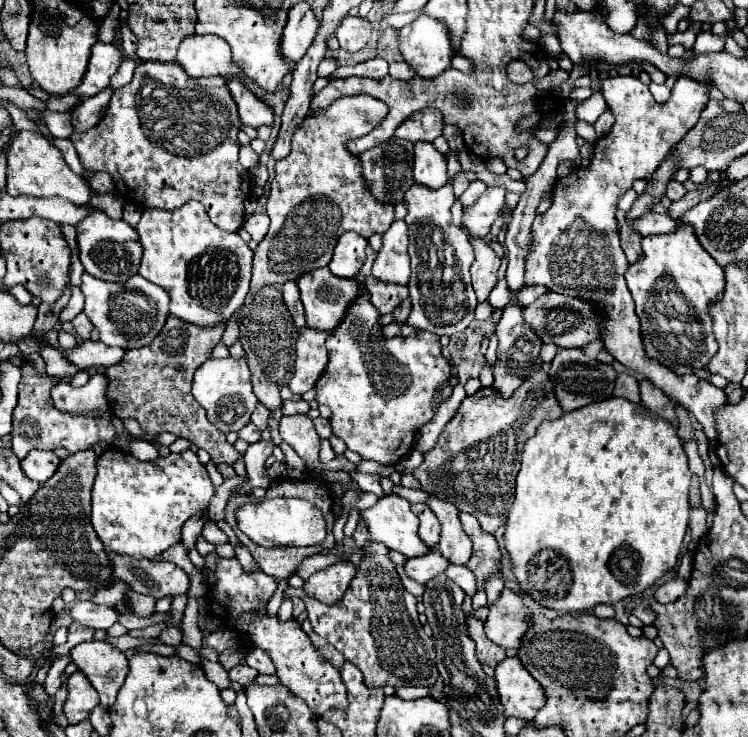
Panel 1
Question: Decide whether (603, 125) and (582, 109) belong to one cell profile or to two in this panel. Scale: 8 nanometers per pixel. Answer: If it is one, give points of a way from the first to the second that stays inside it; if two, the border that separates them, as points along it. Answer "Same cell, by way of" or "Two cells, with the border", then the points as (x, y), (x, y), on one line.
Two cells, with the border (593, 125), (598, 120), (598, 117), (600, 117), (600, 115), (604, 111), (606, 111), (607, 108)

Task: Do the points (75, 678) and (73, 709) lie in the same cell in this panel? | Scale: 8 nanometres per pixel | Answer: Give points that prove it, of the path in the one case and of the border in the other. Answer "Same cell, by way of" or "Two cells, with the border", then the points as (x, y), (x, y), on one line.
Same cell, by way of (80, 694)

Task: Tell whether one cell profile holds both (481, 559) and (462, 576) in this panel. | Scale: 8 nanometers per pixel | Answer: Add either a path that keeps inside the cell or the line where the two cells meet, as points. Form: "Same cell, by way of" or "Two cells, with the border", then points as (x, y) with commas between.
Two cells, with the border (466, 566), (476, 576), (477, 593), (474, 595), (473, 598)

